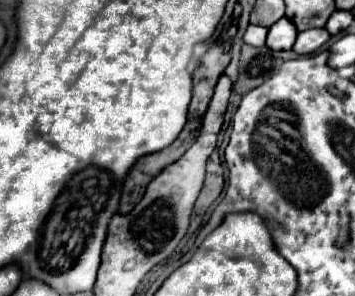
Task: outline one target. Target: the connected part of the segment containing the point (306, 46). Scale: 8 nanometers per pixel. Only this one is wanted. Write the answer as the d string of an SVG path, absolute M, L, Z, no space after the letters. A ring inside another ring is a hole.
M324 27L322 29L308 29L308 31L298 33L298 39L292 49L298 55L310 55L310 53L316 53L328 39L330 39L330 33Z

